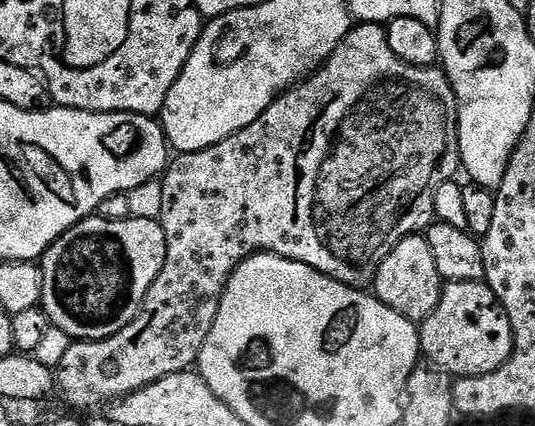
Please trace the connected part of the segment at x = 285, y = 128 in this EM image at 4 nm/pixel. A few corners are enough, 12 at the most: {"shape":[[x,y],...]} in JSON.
{"shape":[[356,24],[161,178],[106,406],[188,372],[256,253],[370,286],[460,169],[455,92]]}

